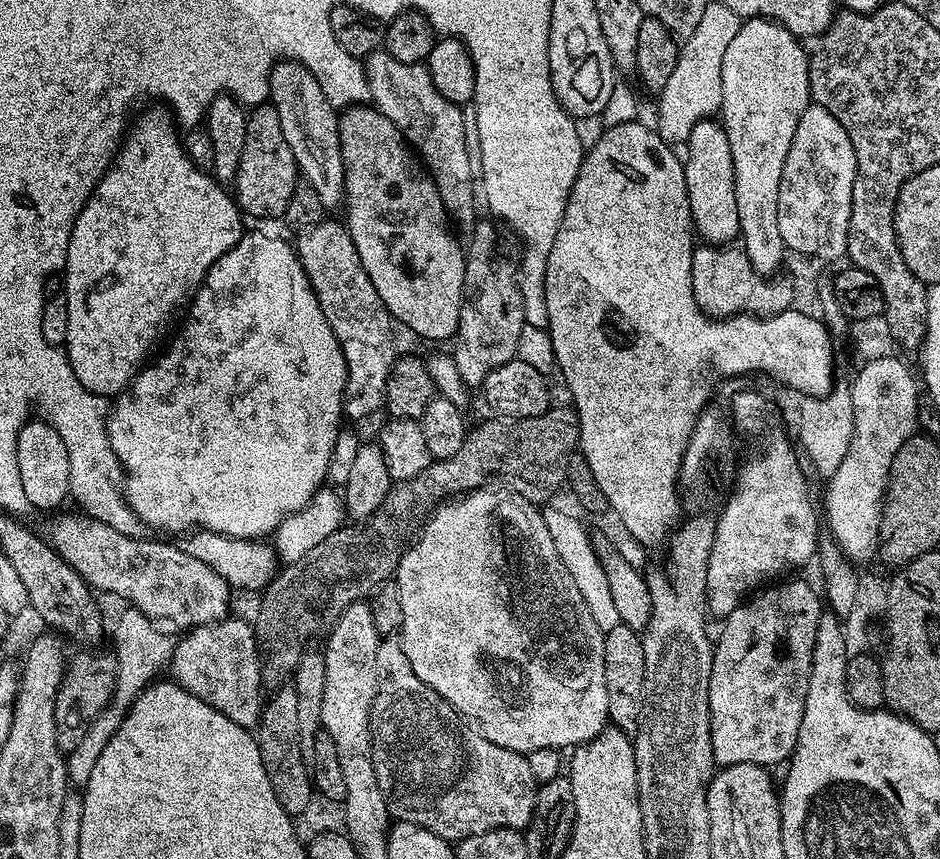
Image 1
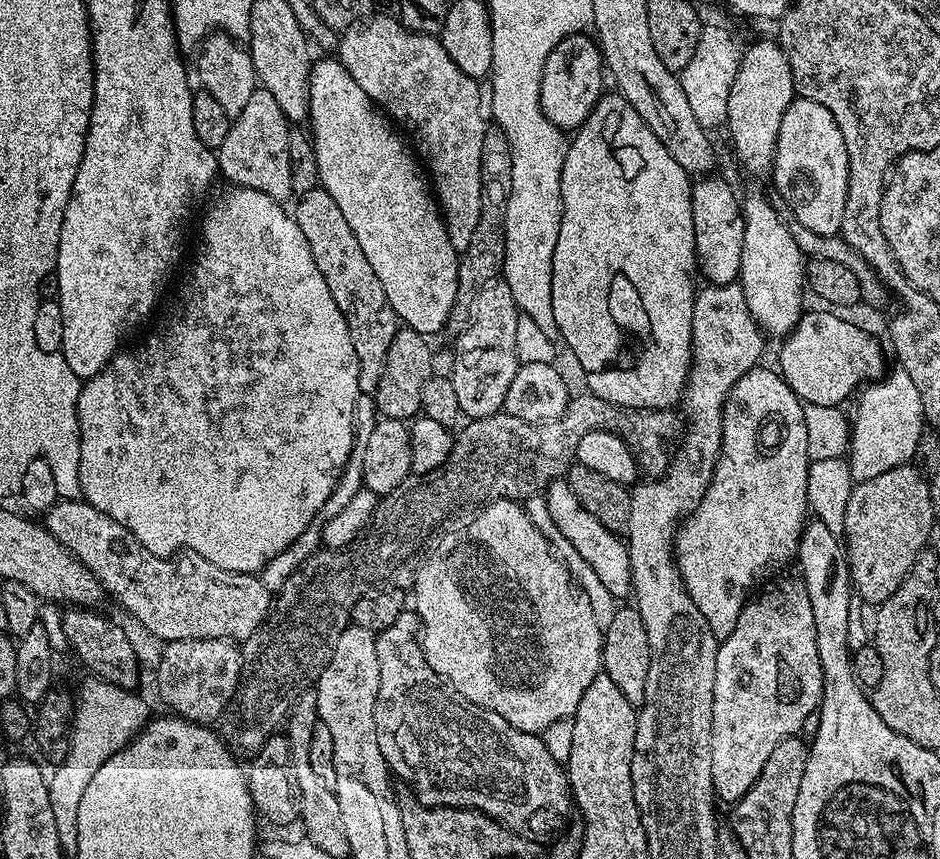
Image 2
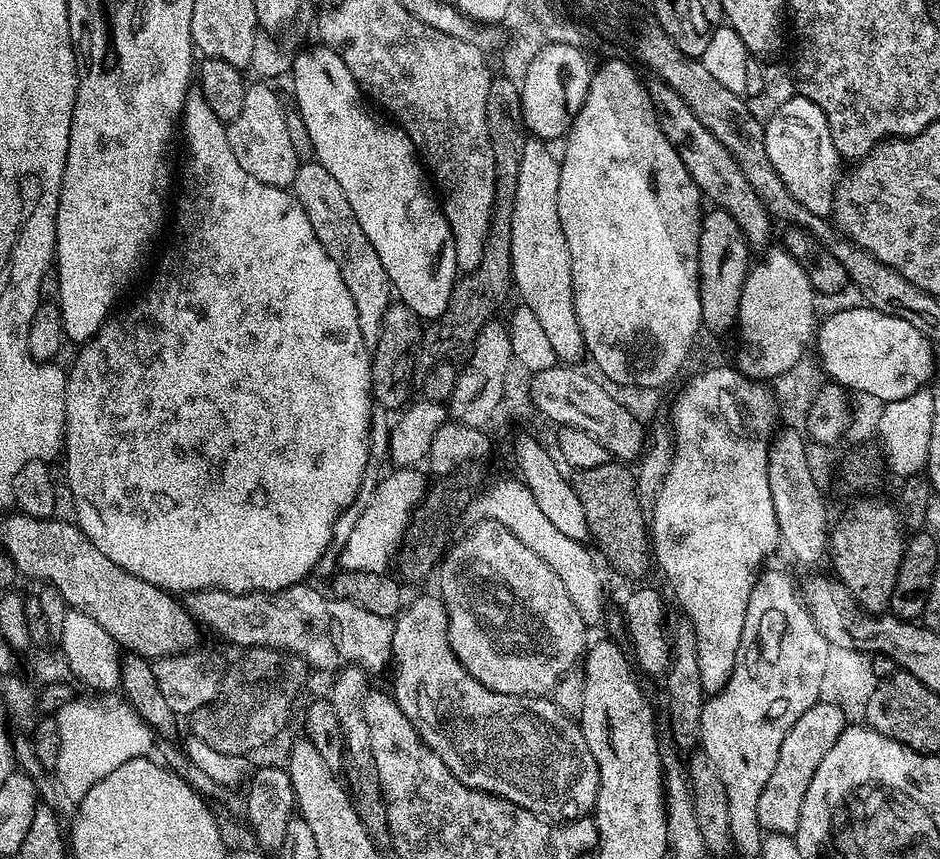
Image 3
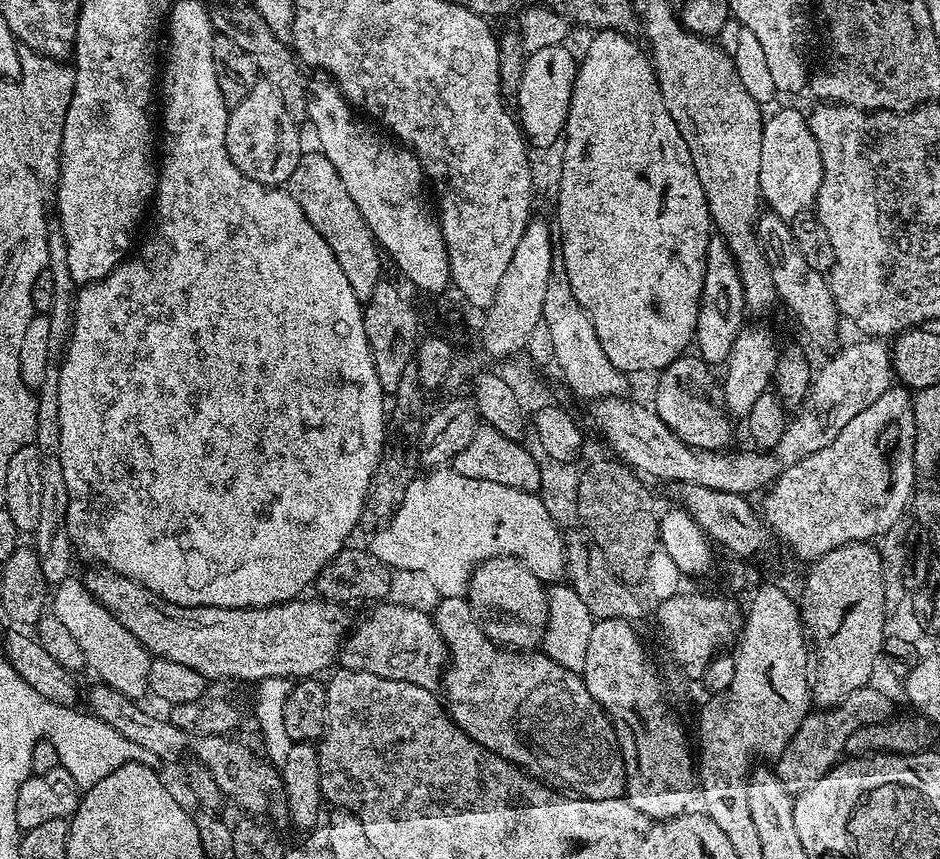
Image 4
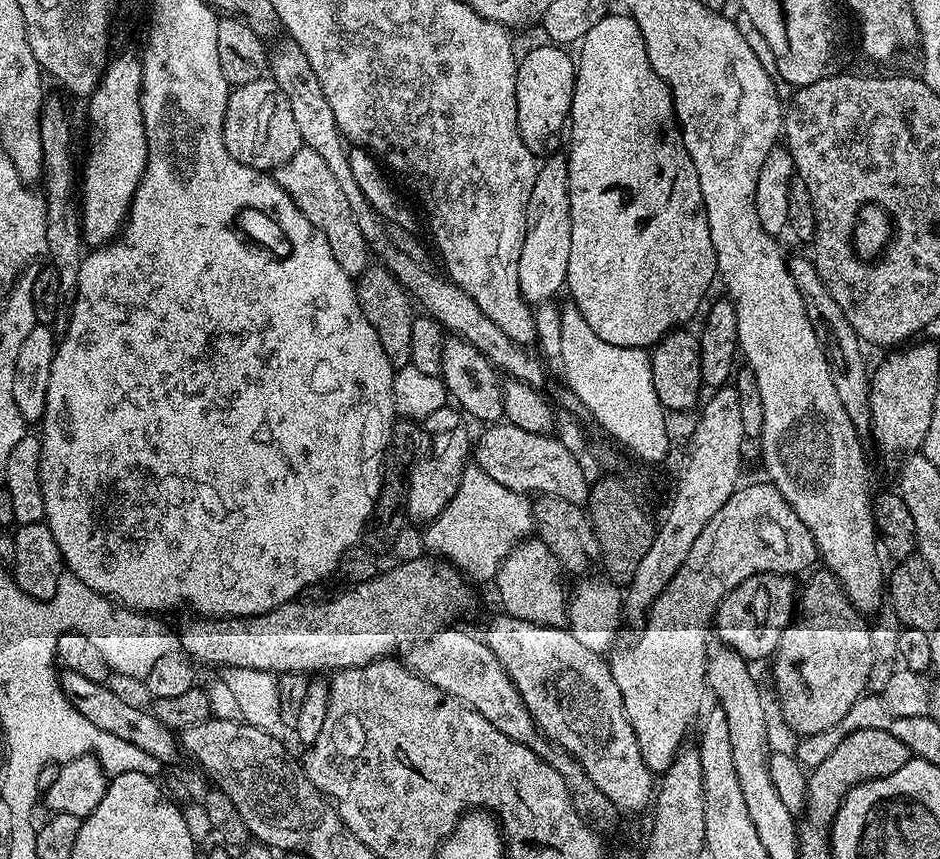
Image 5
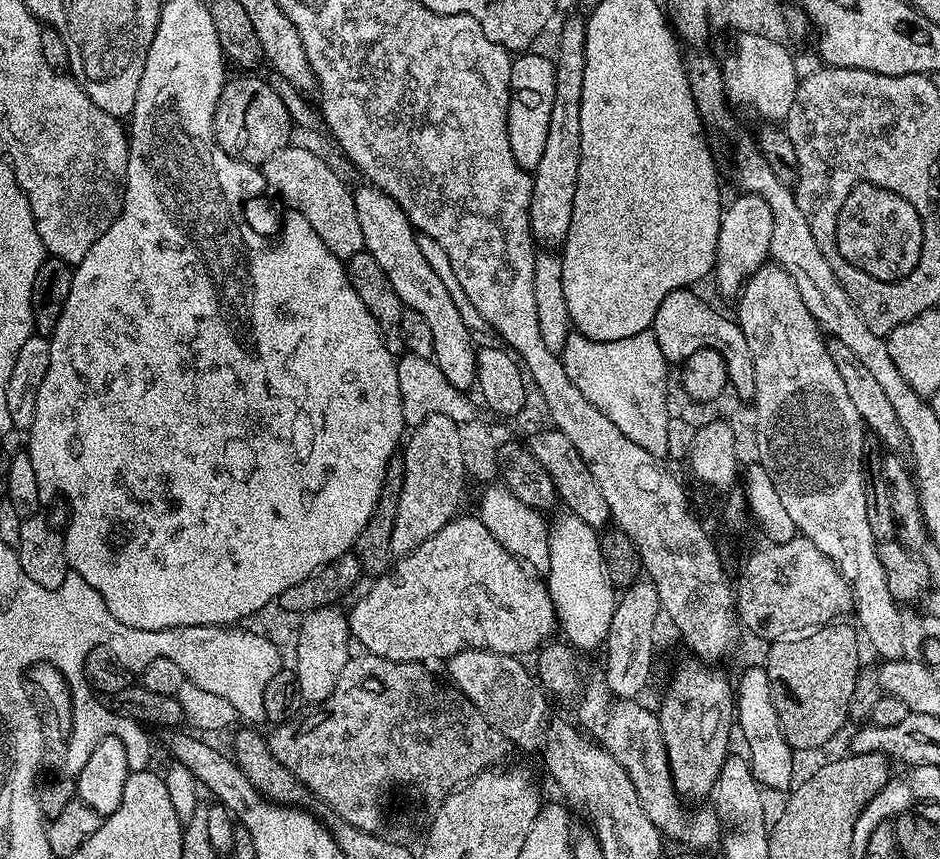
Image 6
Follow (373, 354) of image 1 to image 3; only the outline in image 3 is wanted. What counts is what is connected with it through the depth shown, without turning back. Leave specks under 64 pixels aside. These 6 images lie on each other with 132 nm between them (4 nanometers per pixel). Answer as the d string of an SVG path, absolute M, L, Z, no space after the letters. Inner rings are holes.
M304 162L294 174L294 182L290 191L296 201L306 210L306 218L310 218L310 226L314 226L314 234L318 234L318 242L322 242L322 250L334 258L334 266L342 274L342 282L346 282L346 290L350 290L350 298L354 298L354 310L358 310L358 330L362 330L362 338L369 350L375 348L378 334L382 334L382 317L389 304L393 303L392 284L388 281L382 261L378 259L378 250L370 246L370 238L358 226L358 218L354 218L354 210L342 186L326 166L318 162Z

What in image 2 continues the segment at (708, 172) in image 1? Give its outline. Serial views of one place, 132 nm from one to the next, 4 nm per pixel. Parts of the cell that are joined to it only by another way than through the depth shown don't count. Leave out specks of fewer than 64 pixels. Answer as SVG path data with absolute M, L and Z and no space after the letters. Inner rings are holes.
M716 174L697 179L692 186L692 217L696 243L696 267L708 284L734 284L739 281L742 266L744 210L741 197Z

